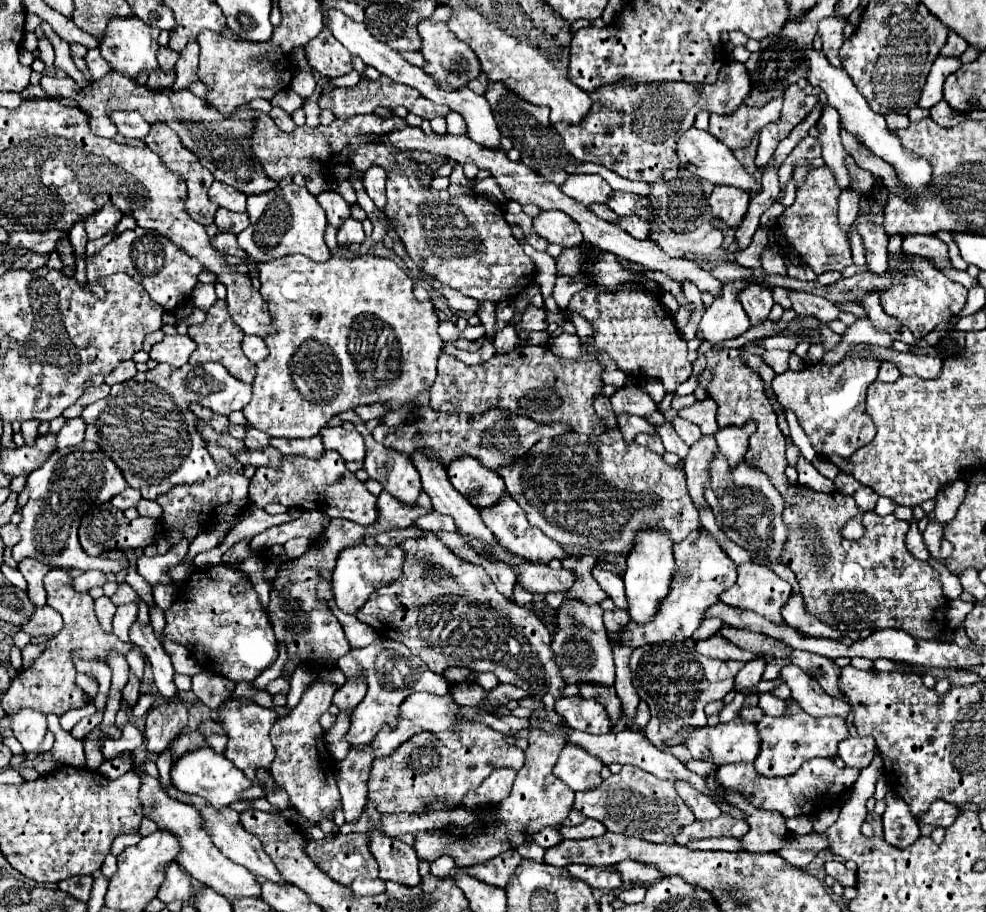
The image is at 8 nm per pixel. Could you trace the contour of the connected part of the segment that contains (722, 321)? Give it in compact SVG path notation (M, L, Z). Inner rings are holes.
M734 280L722 286L720 300L714 300L710 308L706 308L700 320L702 342L722 344L726 340L738 338L750 328L750 320L736 298L736 286L744 286L744 280Z

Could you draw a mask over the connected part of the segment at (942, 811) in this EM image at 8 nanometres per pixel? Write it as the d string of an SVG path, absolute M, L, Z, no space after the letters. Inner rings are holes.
M936 800L936 802L930 804L930 808L926 812L922 812L918 816L918 820L924 822L924 824L932 824L932 826L948 826L950 822L954 822L958 812L960 812L960 808L956 808L948 802Z

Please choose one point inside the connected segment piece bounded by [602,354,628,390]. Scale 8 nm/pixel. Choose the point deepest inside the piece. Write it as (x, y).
(613, 376)

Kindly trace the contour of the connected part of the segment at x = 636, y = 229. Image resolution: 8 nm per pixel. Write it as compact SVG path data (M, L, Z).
M624 216L624 218L618 220L618 226L638 240L648 238L648 222L638 218L638 216Z

